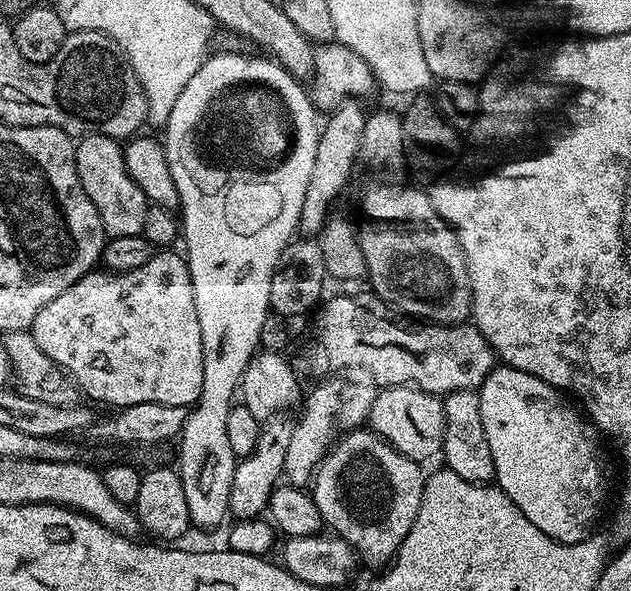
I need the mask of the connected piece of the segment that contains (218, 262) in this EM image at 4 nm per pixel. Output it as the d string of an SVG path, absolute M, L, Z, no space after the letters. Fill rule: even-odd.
M216 52L212 56L211 53L201 62L194 78L186 82L178 102L174 102L174 110L170 110L170 118L162 125L166 162L170 162L170 174L174 178L174 186L178 186L178 220L182 225L182 244L184 240L182 252L188 262L190 282L194 286L198 326L202 326L202 394L189 411L178 437L178 471L182 490L186 493L186 506L190 509L190 522L196 530L216 528L230 516L230 482L234 482L238 459L230 448L227 416L234 405L232 395L237 395L243 372L260 348L262 322L266 322L270 314L270 282L280 265L286 246L292 243L300 227L302 202L306 202L306 186L310 186L310 173L314 170L314 158L318 154L318 138L322 127L321 113L309 89L304 89L305 85L275 60L264 54L256 55L260 56L243 56L240 52ZM259 80L276 84L276 88L280 88L280 92L288 96L288 104L292 104L292 116L296 116L296 128L300 128L300 144L296 144L296 156L292 156L292 160L288 160L288 164L280 168L280 172L272 172L272 176L248 176L248 172L212 172L212 168L204 168L204 164L196 160L194 151L194 129L196 120L200 120L200 112L205 112L210 102L218 98L218 94Z

